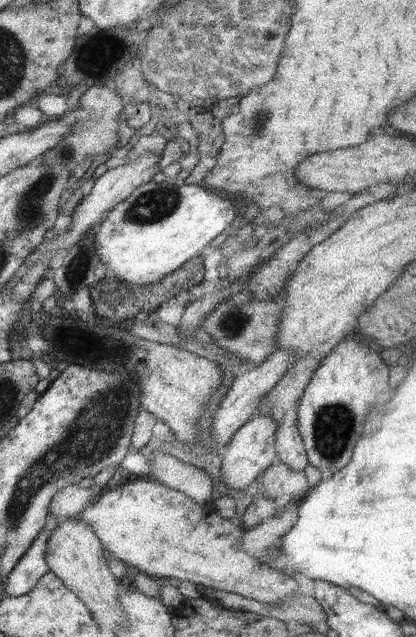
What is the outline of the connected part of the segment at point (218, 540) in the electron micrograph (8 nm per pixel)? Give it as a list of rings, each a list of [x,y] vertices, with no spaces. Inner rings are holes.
[[[136,479],[130,482],[123,480],[122,485],[116,489],[108,492],[100,490],[95,503],[72,519],[77,517],[92,527],[101,545],[112,557],[151,577],[191,581],[206,588],[238,593],[272,606],[285,599],[289,601],[294,593],[300,592],[296,577],[262,564],[260,559],[242,549],[245,531],[241,524],[210,513],[210,509],[197,505],[178,489],[168,488],[154,479]]]

